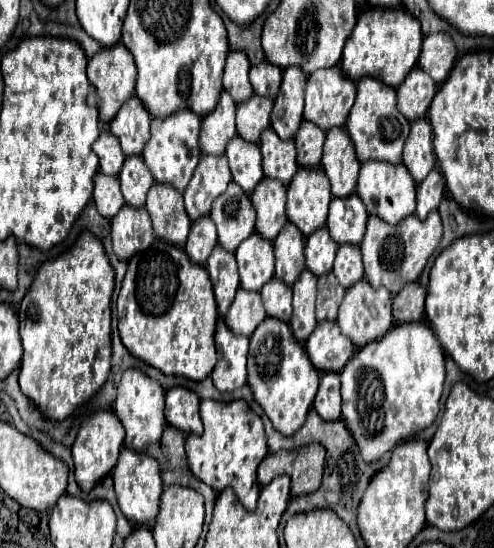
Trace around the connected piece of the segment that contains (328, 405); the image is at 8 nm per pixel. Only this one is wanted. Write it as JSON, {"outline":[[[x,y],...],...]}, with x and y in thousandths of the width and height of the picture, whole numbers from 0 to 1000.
{"outline":[[[686,681],[650,684],[650,703],[646,703],[634,746],[658,768],[690,765],[690,688]]]}

